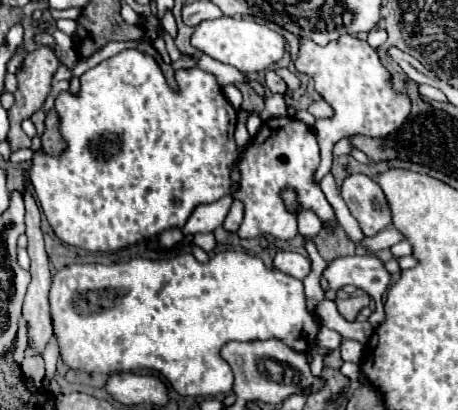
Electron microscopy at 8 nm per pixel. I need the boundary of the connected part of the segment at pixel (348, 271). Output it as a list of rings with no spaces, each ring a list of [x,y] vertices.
[[[373,254],[367,256],[345,256],[335,258],[323,272],[329,280],[329,300],[335,302],[337,290],[351,284],[365,290],[375,300],[375,310],[368,318],[370,324],[377,328],[385,319],[382,296],[391,284],[391,272],[385,268],[383,260]]]

